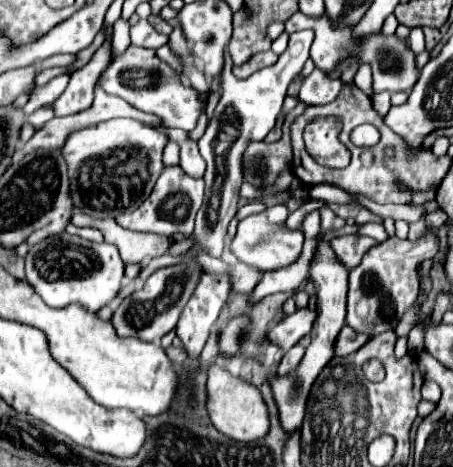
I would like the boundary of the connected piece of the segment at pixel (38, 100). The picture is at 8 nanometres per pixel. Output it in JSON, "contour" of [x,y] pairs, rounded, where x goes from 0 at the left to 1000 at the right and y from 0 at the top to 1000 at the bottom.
{"contour":[[[132,161],[132,165],[124,165],[110,182],[97,182],[93,191],[79,191],[79,199],[66,208],[66,216],[57,221],[57,229],[49,233],[53,246],[66,246],[79,229],[115,225],[115,221],[137,203],[137,195],[146,191],[150,169],[155,169],[155,161]]]}

